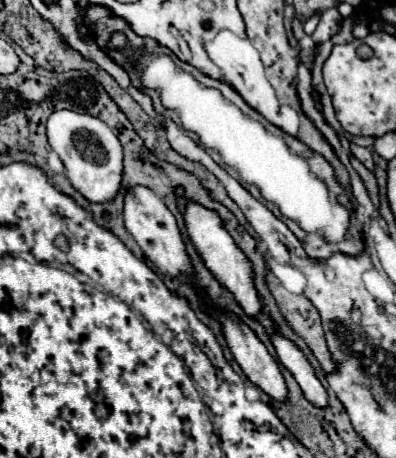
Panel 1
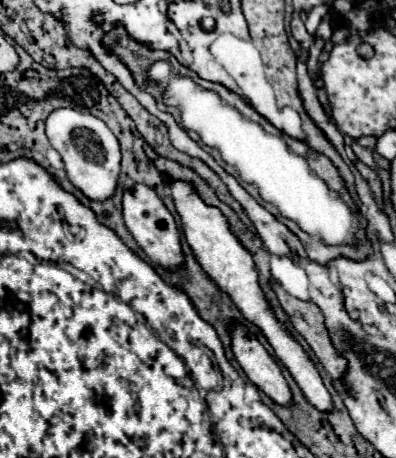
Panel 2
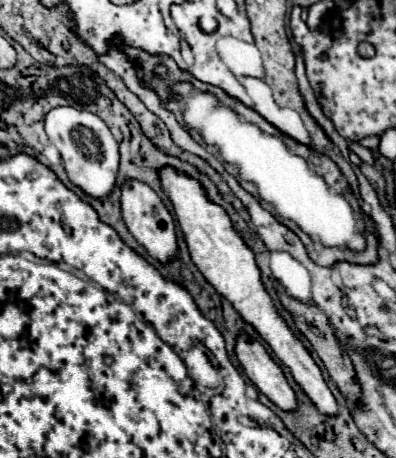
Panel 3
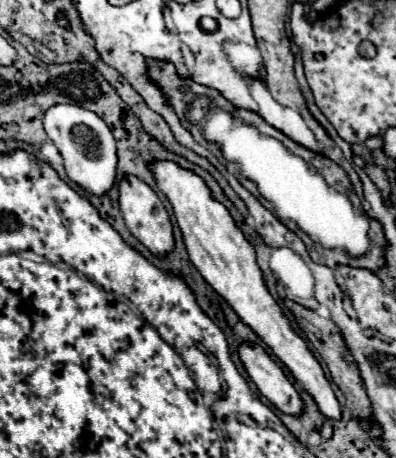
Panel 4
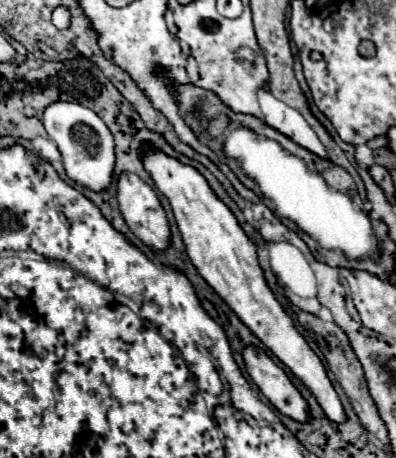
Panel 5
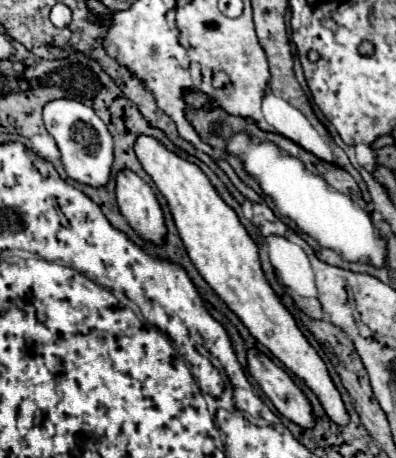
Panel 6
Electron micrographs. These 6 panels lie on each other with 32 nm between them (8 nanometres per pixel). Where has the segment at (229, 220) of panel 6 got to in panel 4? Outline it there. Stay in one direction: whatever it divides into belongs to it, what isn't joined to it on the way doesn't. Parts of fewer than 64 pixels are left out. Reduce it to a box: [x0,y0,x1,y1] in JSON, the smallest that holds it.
[150,162,340,418]

